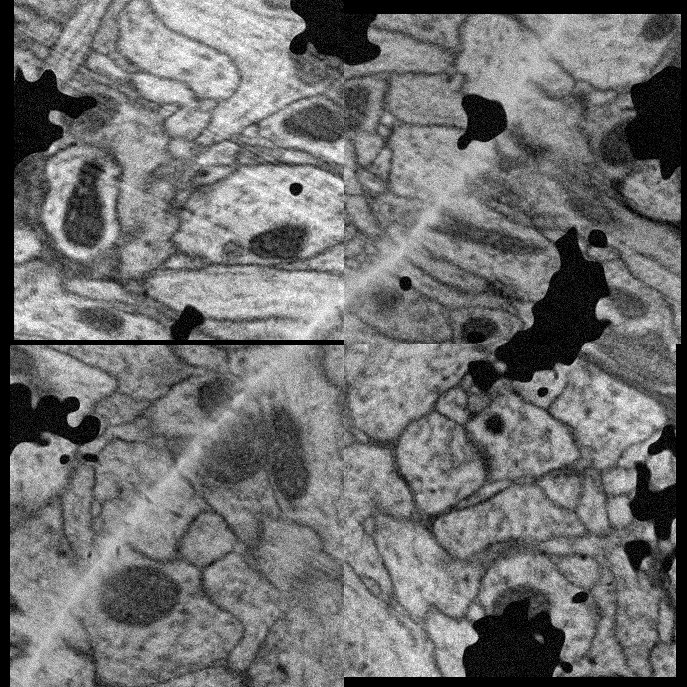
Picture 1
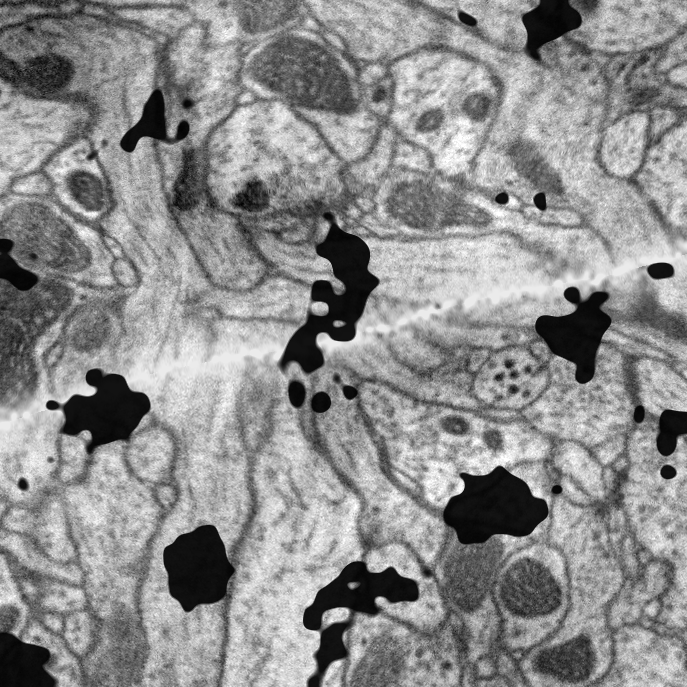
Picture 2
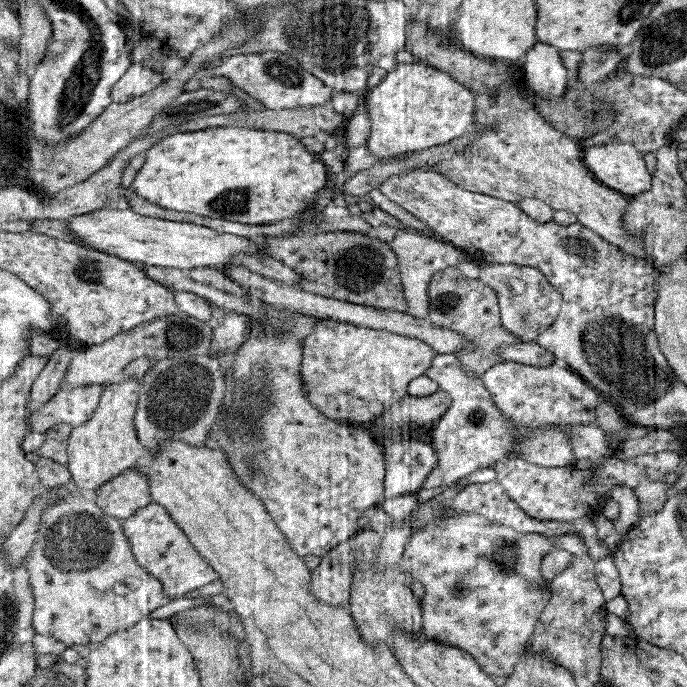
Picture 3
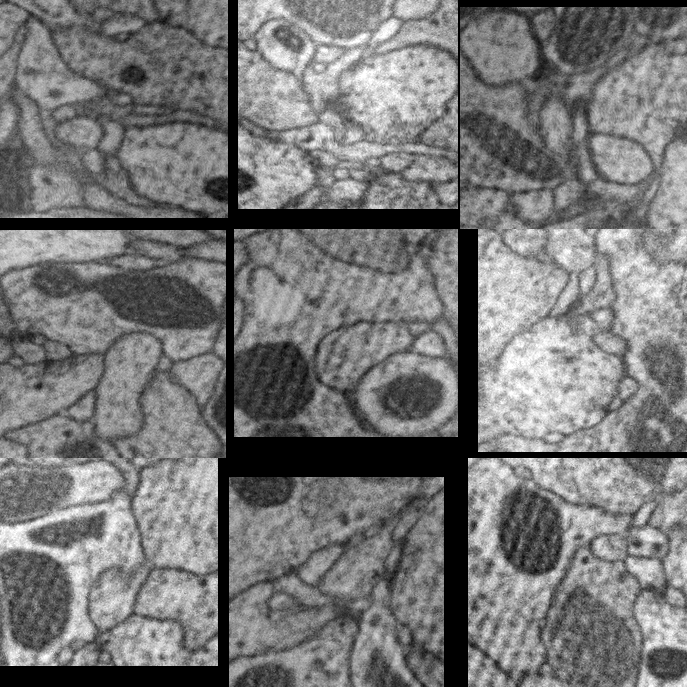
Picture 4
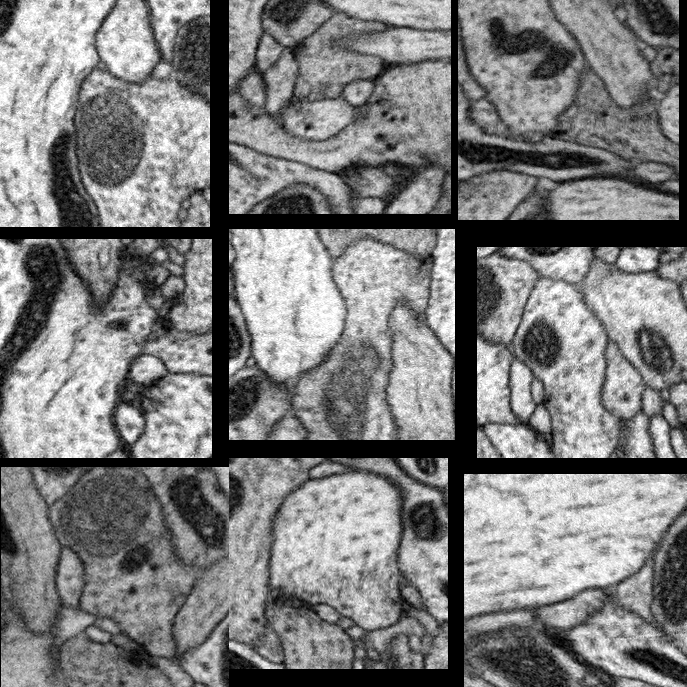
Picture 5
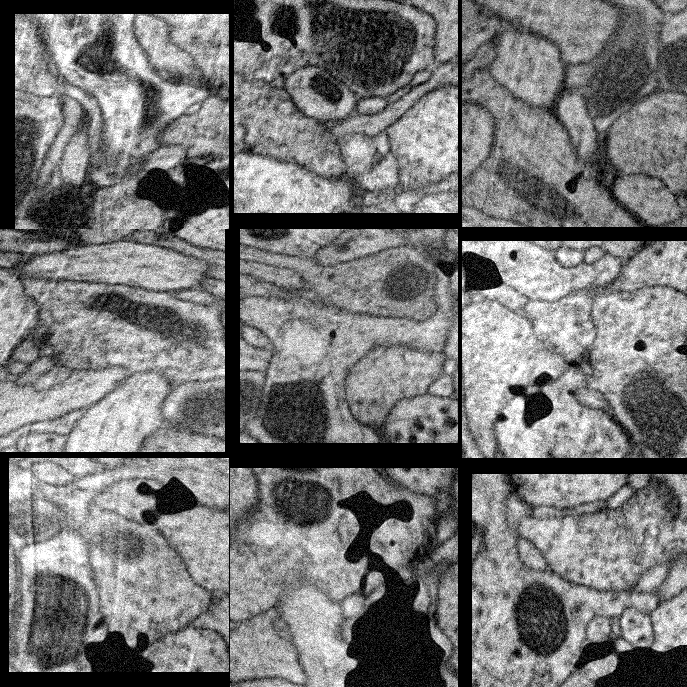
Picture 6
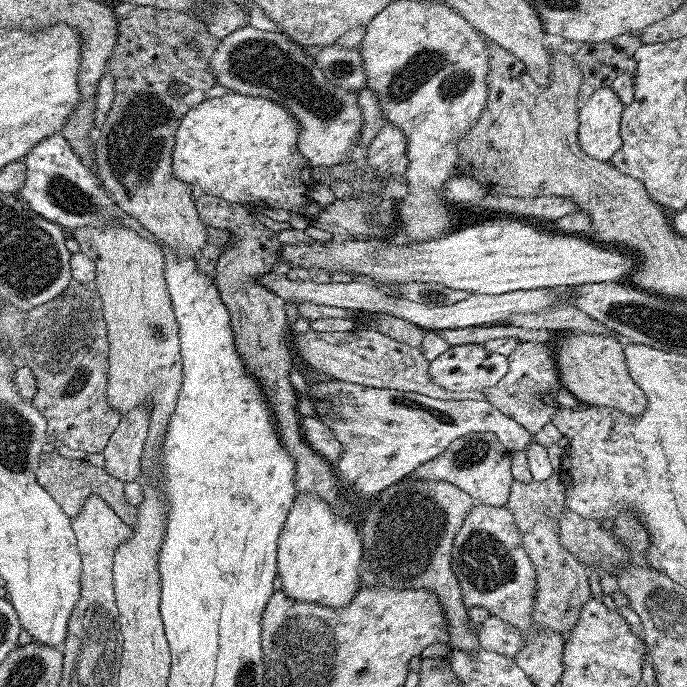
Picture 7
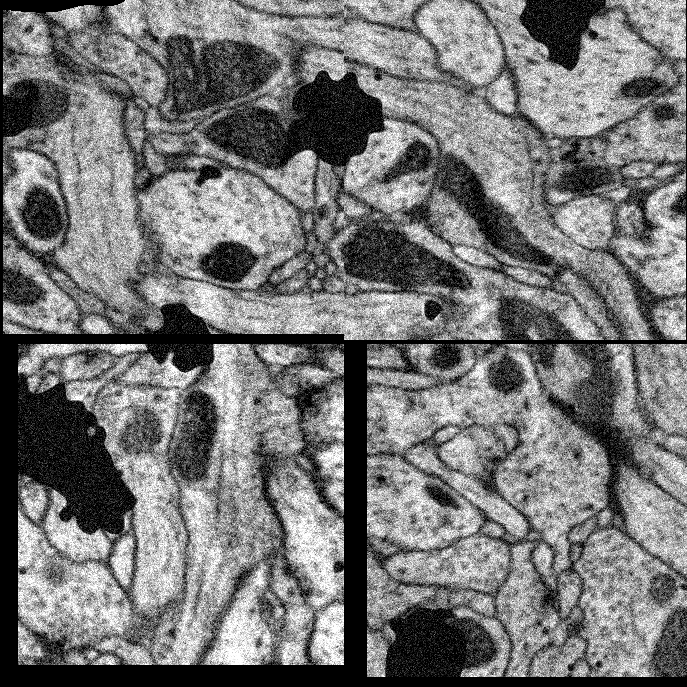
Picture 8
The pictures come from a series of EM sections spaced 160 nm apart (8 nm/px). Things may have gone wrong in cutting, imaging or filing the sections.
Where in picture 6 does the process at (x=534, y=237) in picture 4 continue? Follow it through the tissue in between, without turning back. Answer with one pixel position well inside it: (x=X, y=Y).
(x=510, y=299)

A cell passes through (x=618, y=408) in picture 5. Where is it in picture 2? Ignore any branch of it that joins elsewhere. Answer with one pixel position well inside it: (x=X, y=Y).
(x=579, y=653)

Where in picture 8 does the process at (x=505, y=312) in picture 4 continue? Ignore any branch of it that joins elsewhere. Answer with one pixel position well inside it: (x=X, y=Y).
(x=436, y=357)

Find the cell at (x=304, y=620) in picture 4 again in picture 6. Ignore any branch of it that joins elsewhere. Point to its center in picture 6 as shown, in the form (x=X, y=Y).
(x=244, y=651)

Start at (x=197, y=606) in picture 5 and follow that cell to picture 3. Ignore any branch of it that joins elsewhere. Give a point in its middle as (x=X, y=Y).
(x=119, y=497)

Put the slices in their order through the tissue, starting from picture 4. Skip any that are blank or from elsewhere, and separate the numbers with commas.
4, 6, 3, 1, 8, 2, 7, 5

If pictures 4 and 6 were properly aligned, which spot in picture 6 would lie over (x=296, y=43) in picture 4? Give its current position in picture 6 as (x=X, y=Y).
(x=331, y=89)

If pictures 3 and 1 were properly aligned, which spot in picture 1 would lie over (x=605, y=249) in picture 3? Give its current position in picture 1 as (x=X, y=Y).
(x=636, y=282)

